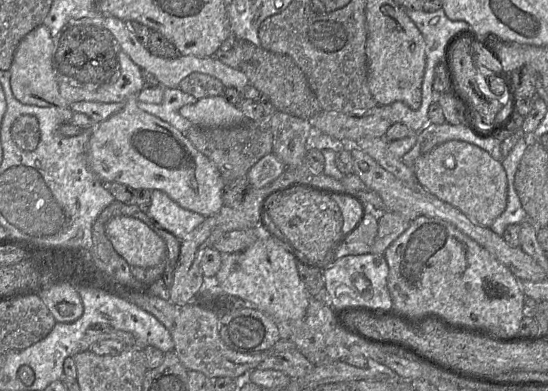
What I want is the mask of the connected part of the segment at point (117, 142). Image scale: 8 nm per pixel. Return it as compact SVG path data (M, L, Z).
M131 96L124 108L101 122L93 125L87 145L87 163L90 170L103 182L117 182L134 189L162 190L181 207L205 217L217 213L223 206L225 182L217 166L198 151L184 133L166 121L149 114L136 105L137 97Z

